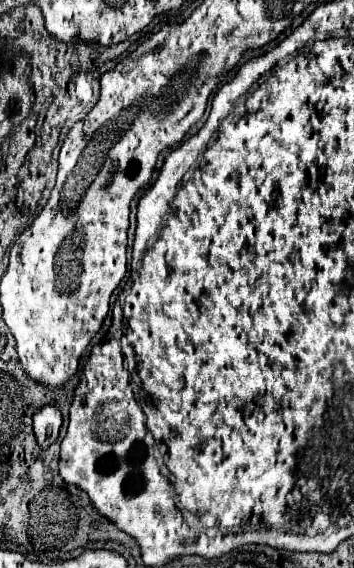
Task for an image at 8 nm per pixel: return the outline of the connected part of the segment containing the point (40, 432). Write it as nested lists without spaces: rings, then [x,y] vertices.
[[[54,404],[42,406],[32,416],[32,428],[40,448],[48,448],[52,442],[56,442],[60,434],[60,426],[62,426],[62,416]]]

